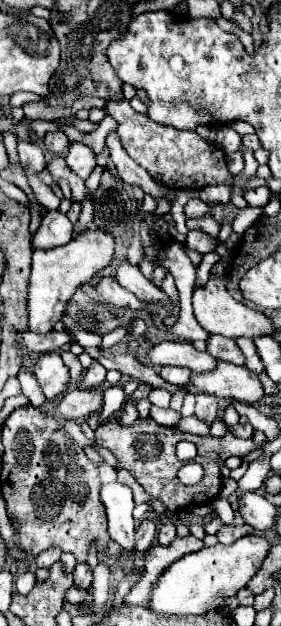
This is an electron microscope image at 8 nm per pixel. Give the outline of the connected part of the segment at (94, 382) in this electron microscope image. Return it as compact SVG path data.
M94 360L92 366L84 372L84 380L76 382L76 388L92 390L92 388L98 388L104 380L106 380L106 368Z

